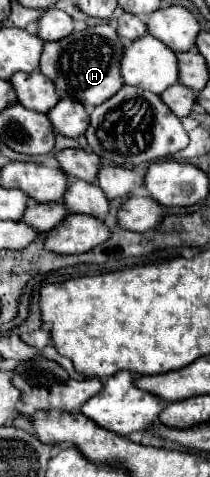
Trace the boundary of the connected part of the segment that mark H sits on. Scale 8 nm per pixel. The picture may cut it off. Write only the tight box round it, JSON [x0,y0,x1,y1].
[40,23,124,107]

